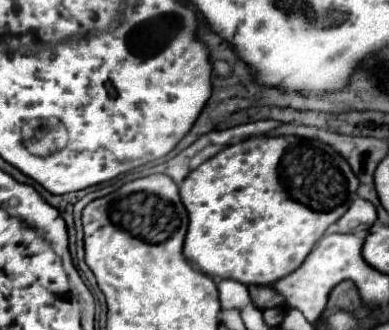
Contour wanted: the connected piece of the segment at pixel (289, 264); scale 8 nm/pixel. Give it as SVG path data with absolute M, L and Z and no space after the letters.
M261 136L227 146L195 168L179 186L181 200L189 212L183 254L187 262L199 266L209 276L237 280L245 286L267 286L293 272L305 260L325 230L345 214L355 198L357 186L357 176L349 164L317 140Z

